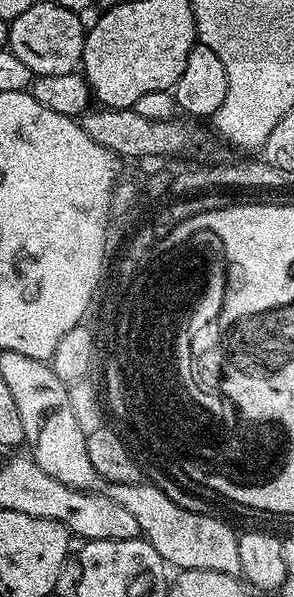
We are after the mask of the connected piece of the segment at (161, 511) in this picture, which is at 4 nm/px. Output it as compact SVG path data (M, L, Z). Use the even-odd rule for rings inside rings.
M151 482L137 484L108 484L106 494L118 506L130 510L132 517L138 521L140 536L152 543L154 550L164 560L165 565L176 567L176 570L189 568L190 570L218 570L222 574L230 574L234 577L240 576L240 563L238 562L238 532L232 529L224 520L212 516L208 512L191 512L178 502L174 502L172 497L164 493L162 488L157 488Z

